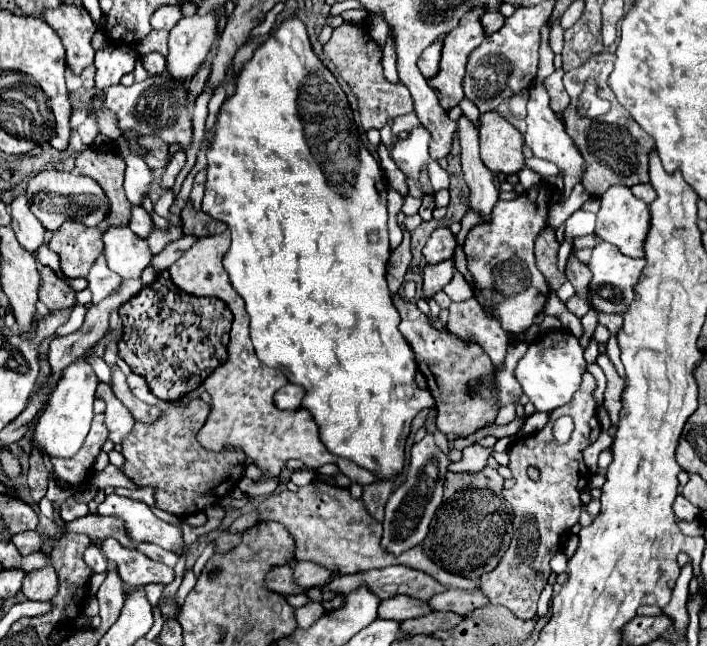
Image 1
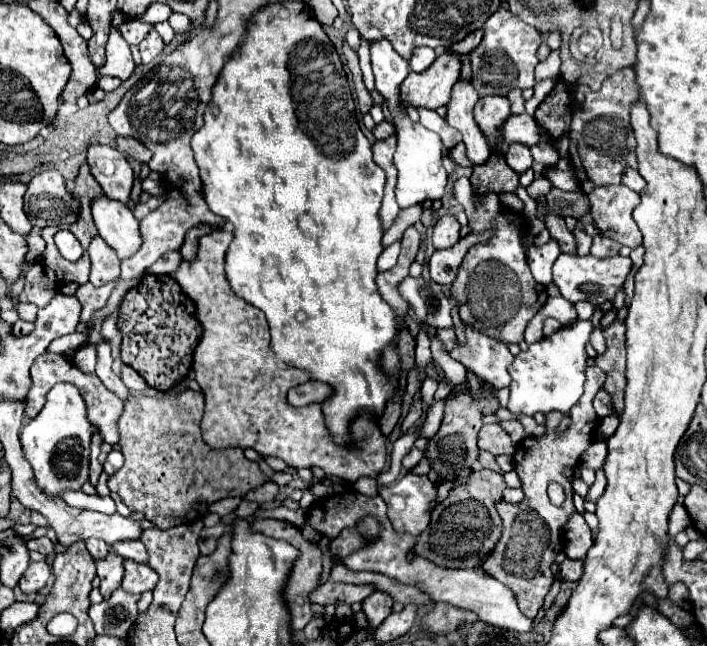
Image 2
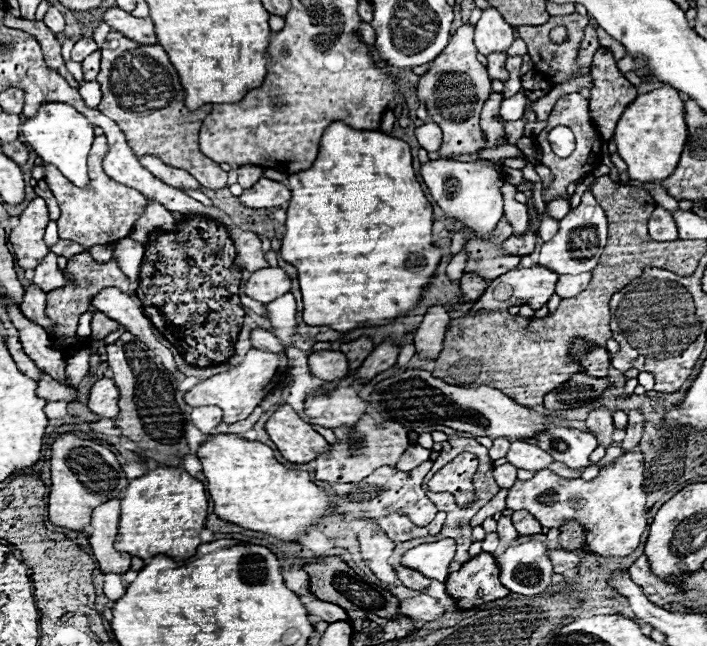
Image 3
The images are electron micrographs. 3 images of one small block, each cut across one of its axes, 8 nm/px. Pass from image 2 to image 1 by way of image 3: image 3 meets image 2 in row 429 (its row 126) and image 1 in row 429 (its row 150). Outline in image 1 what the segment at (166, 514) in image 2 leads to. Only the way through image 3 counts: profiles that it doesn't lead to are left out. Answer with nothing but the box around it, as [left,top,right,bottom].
[122,398,244,518]

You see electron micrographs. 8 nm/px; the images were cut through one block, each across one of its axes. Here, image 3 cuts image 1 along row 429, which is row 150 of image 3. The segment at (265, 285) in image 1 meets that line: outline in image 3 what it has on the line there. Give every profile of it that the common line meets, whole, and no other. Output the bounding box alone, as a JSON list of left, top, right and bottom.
[282,122,440,332]

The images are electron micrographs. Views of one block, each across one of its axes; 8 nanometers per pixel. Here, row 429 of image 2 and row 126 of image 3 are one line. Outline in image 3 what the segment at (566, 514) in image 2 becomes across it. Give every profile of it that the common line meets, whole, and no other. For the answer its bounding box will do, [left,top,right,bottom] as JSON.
[536,92,602,202]

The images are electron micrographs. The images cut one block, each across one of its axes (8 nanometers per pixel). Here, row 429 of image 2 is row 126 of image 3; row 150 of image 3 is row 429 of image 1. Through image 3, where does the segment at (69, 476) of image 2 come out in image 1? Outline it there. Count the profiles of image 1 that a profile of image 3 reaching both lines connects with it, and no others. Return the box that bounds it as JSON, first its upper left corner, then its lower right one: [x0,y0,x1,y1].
[32,328,122,458]

